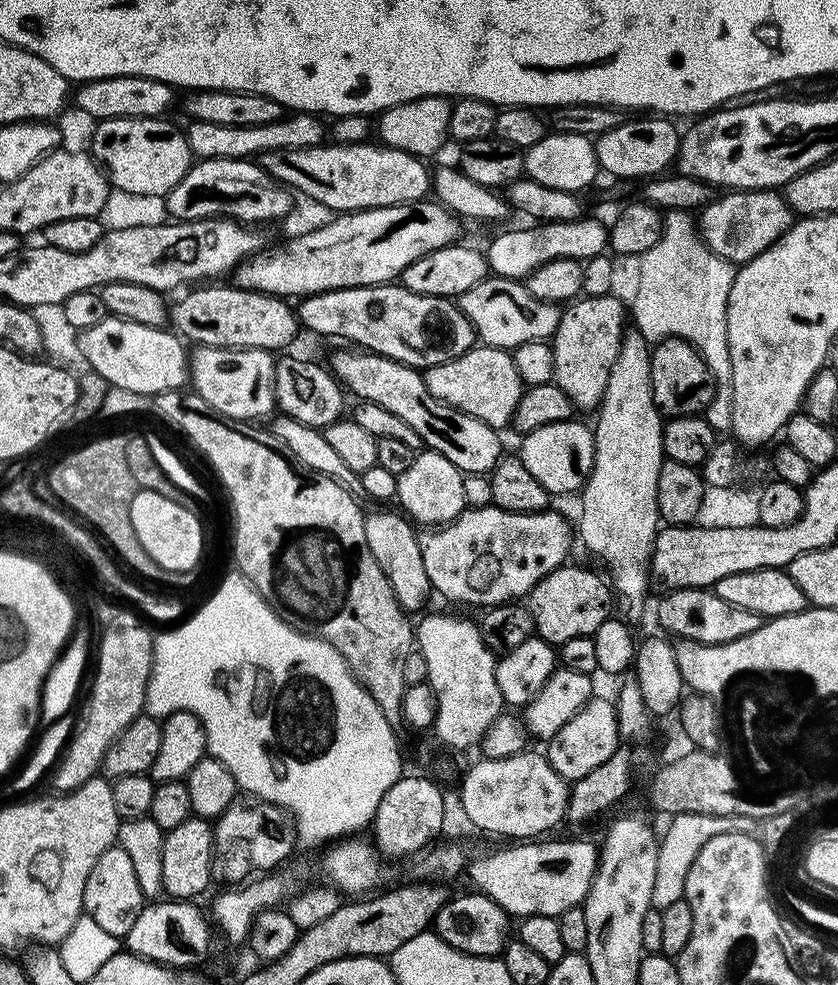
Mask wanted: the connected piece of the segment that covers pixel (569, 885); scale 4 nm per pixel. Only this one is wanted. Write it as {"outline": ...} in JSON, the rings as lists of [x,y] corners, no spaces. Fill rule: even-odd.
{"outline":[[[544,838],[539,842],[516,842],[512,848],[500,848],[497,852],[484,852],[481,856],[476,856],[468,864],[468,876],[472,879],[471,887],[475,891],[480,892],[483,896],[489,896],[494,902],[498,902],[498,906],[502,906],[502,910],[506,910],[509,917],[523,918],[525,916],[560,916],[566,910],[583,905],[584,899],[588,897],[588,891],[592,885],[592,879],[596,873],[598,863],[598,848],[597,845],[592,845],[588,840],[548,840],[552,838]]]}

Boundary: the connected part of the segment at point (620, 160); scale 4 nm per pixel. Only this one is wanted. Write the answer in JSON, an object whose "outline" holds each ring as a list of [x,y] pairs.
{"outline":[[[648,114],[645,120],[630,118],[622,126],[614,126],[614,130],[606,130],[595,137],[596,157],[600,163],[600,172],[609,172],[612,178],[629,182],[635,181],[635,176],[655,178],[667,173],[675,165],[676,155],[680,149],[681,133],[671,119],[661,118],[656,114]]]}

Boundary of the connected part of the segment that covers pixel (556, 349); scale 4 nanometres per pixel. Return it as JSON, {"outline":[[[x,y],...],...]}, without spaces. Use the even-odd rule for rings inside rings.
{"outline":[[[616,294],[584,296],[561,311],[556,335],[550,340],[554,358],[552,380],[570,398],[573,409],[581,408],[584,412],[599,409],[626,331],[624,316],[626,320],[625,301],[623,304]]]}

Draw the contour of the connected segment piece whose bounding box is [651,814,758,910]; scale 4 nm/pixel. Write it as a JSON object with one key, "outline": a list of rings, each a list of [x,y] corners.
{"outline":[[[682,814],[671,817],[668,823],[670,824],[657,845],[654,887],[651,894],[652,908],[656,910],[683,899],[686,874],[689,873],[694,858],[710,838],[714,838],[716,834],[732,832],[752,834],[757,831],[755,828],[758,828],[757,821],[746,818],[745,815]]]}

